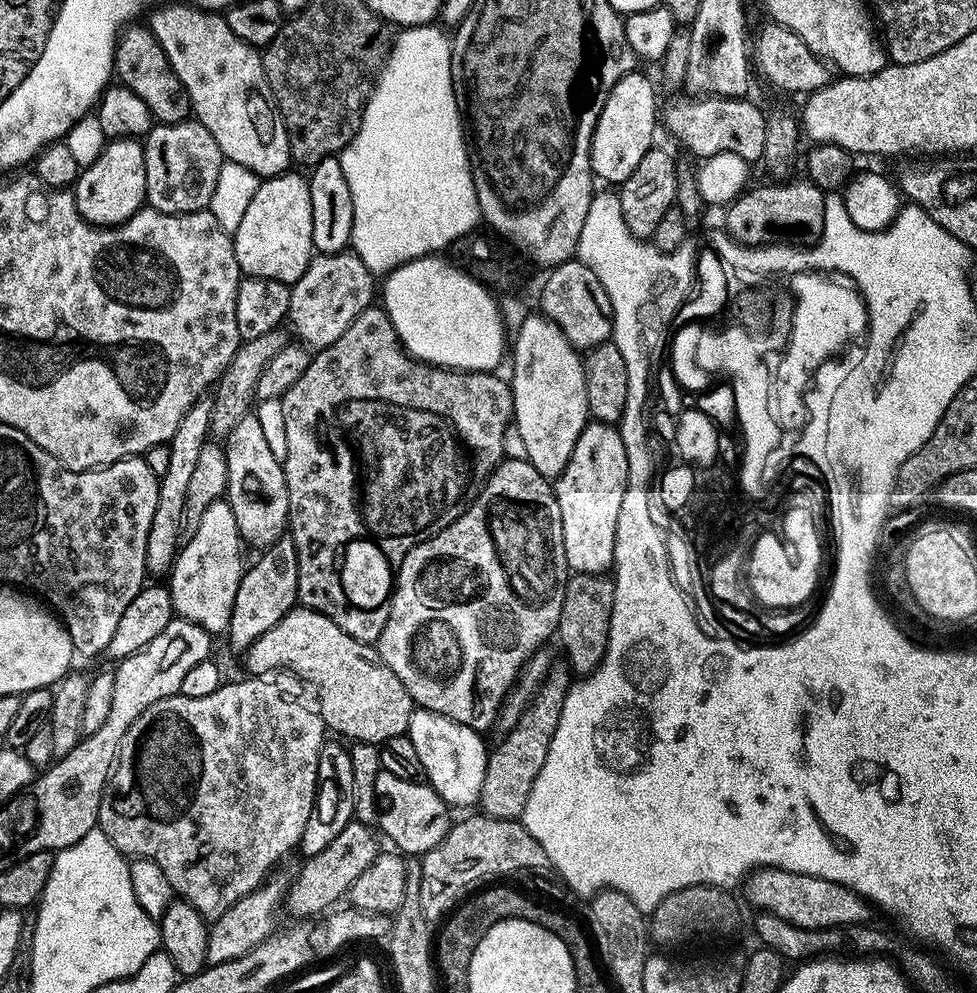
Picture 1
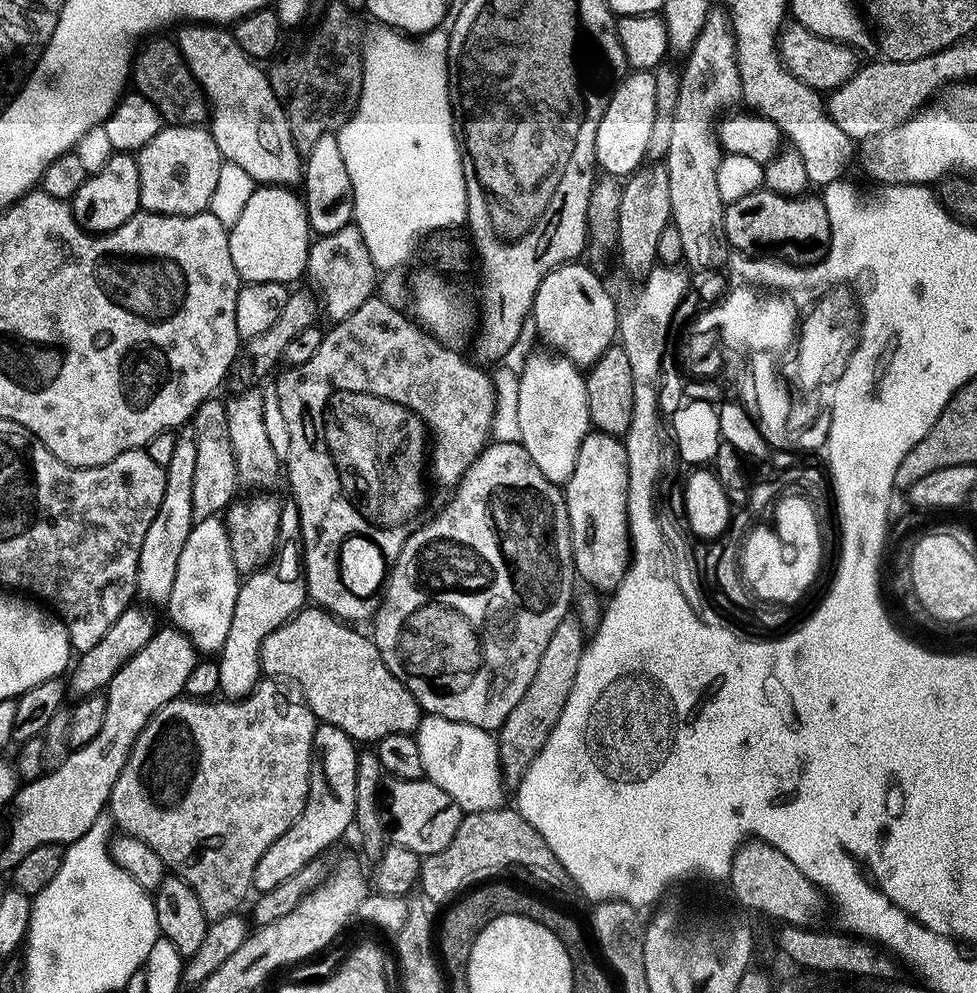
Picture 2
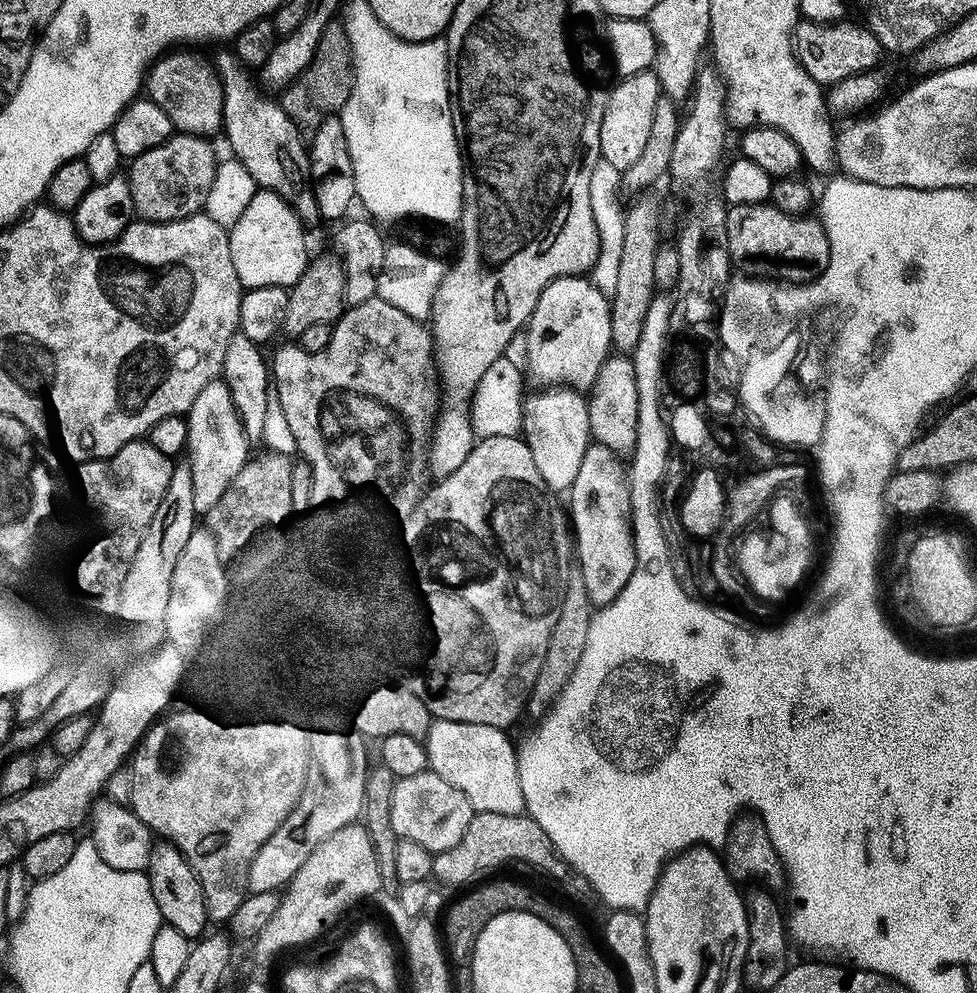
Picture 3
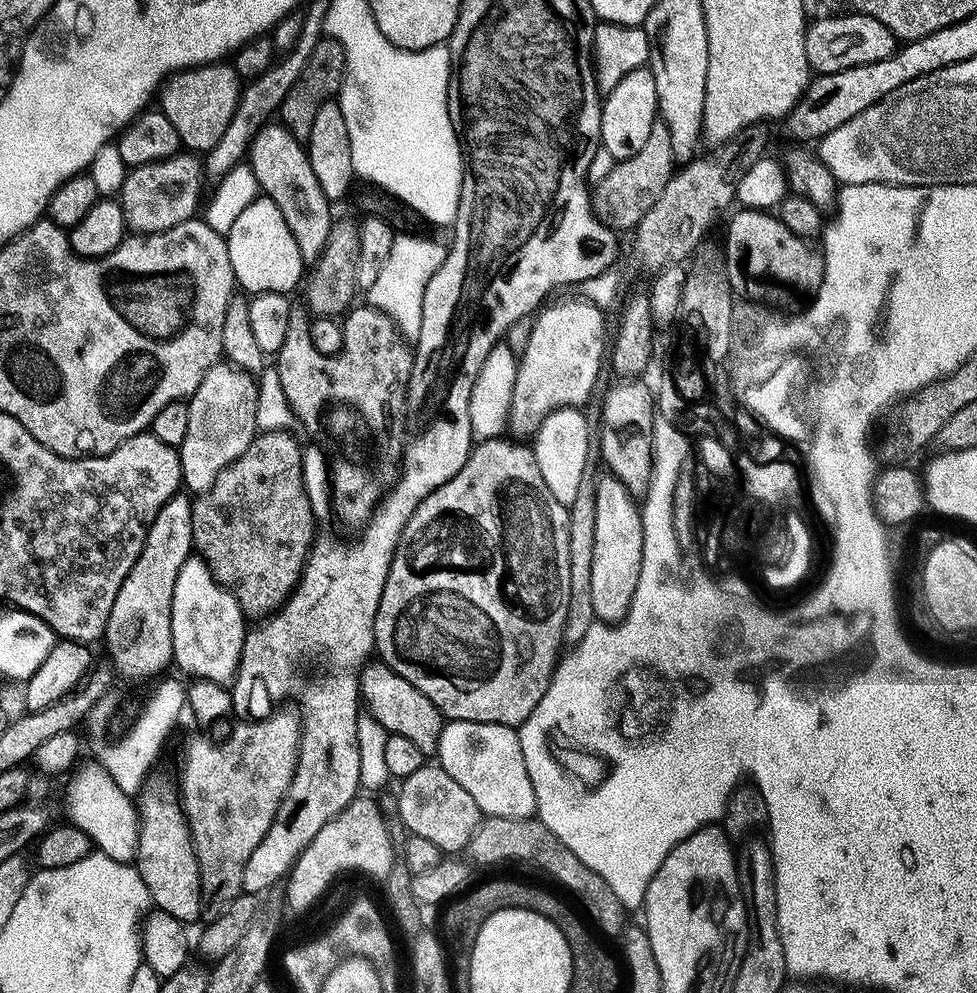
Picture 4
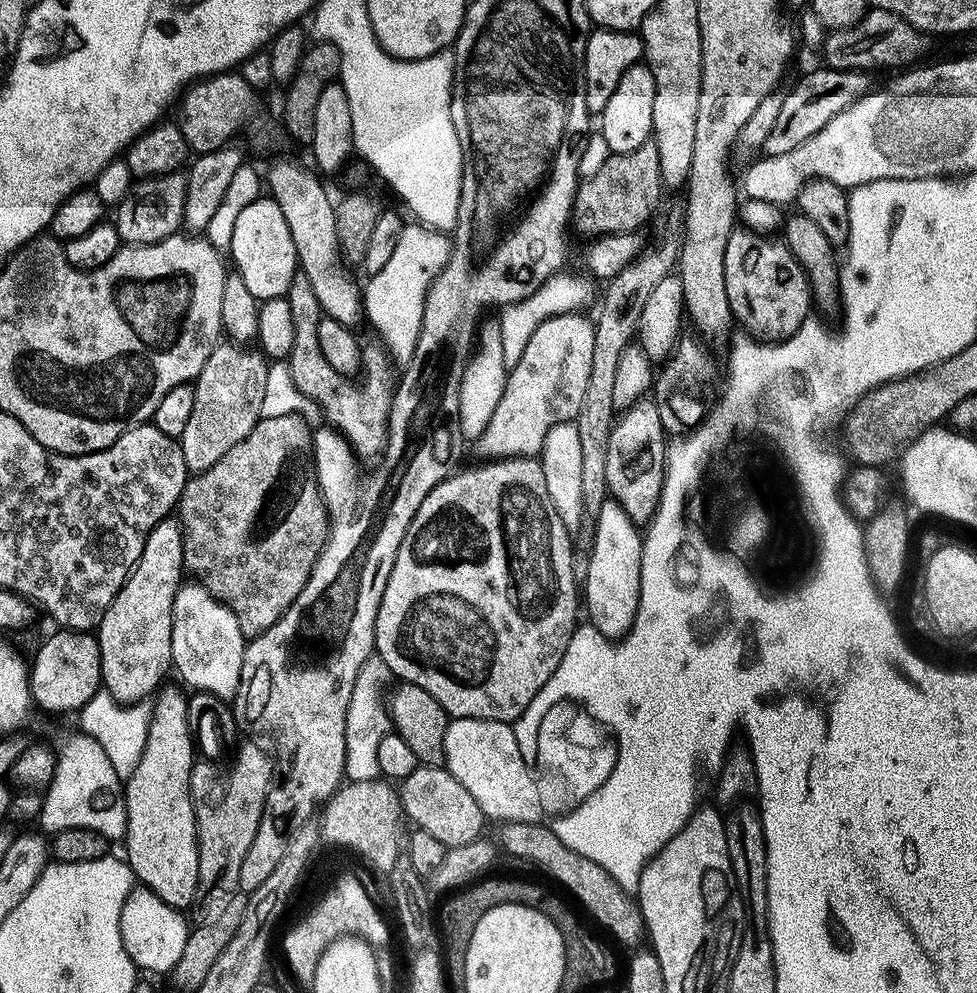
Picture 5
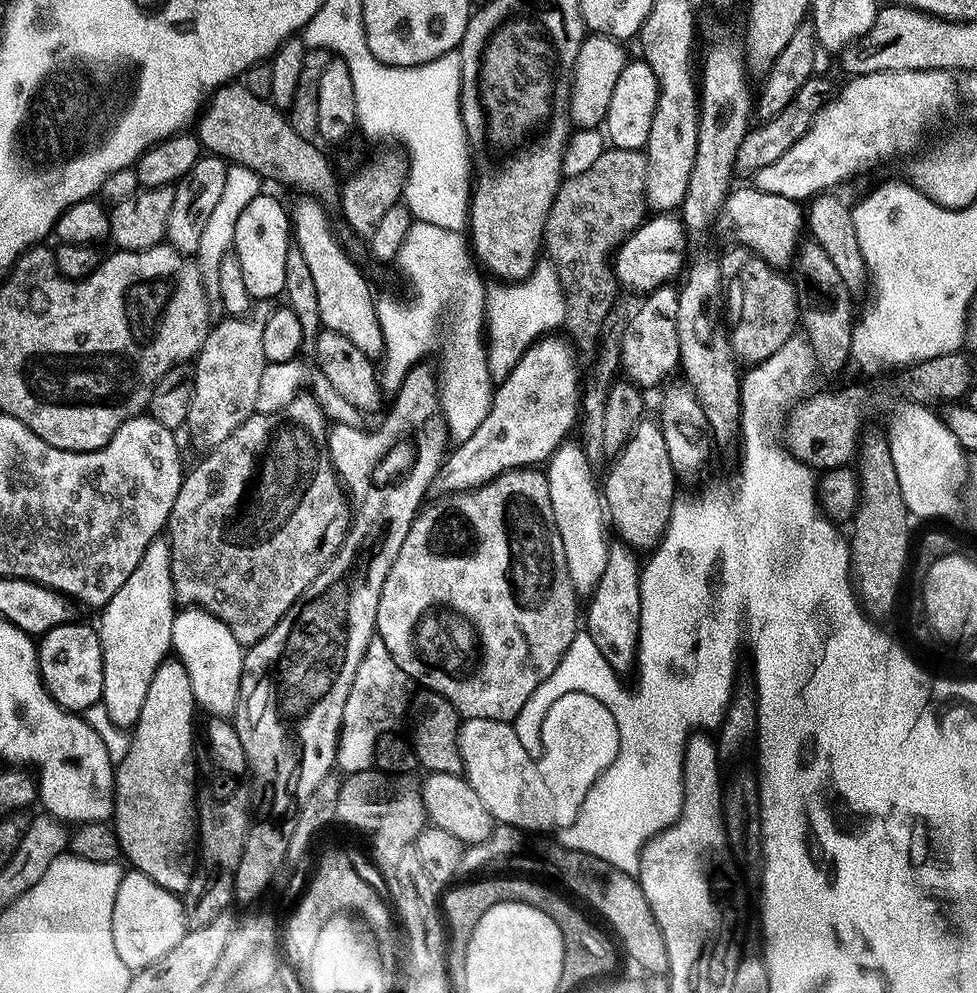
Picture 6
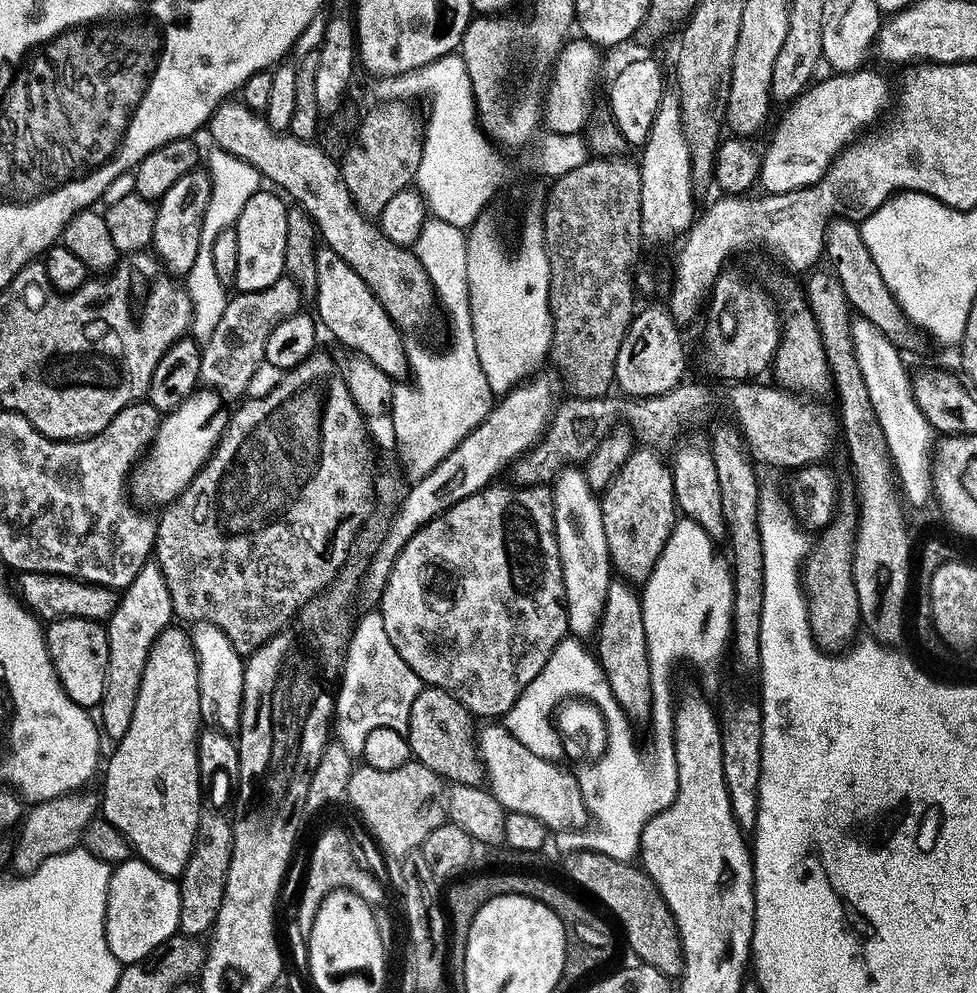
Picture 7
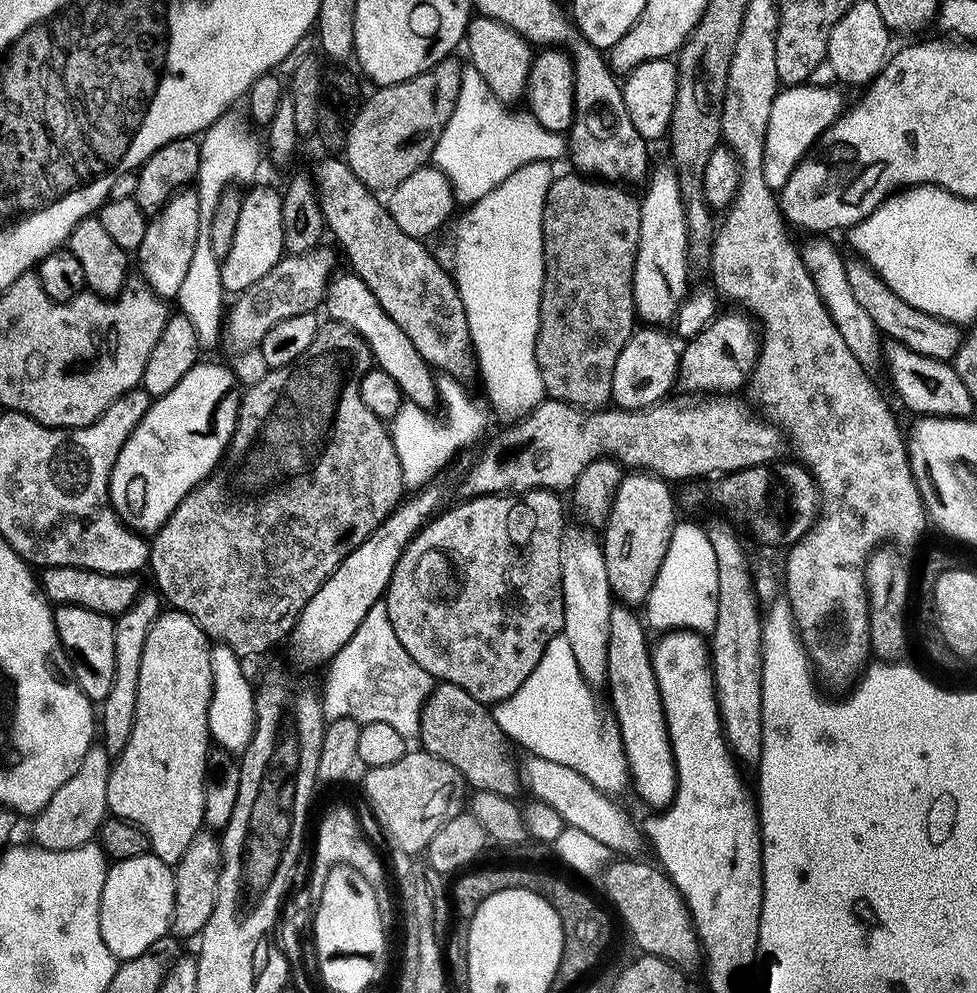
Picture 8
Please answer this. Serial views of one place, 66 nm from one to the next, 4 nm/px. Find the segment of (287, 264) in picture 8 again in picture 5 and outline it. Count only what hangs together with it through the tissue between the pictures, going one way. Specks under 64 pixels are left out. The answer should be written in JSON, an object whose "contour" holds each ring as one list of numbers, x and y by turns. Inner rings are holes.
{"contour":[[235,342,217,344,194,381,194,410,190,413,190,422,186,422,186,430,182,430,178,438,189,473,210,470,210,466,214,466,230,446,238,446,262,418,260,411,270,364,259,351,244,351,248,350]]}

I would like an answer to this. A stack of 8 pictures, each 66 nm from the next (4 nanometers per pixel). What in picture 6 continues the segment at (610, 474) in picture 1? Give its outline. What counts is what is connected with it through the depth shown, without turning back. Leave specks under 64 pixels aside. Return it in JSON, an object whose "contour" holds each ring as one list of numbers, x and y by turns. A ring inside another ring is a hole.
{"contour":[[616,542,609,547,606,570,598,586,590,593,592,600,588,604,588,637,602,650,602,658,617,674,631,673,636,663,636,650,640,646,640,615,642,614,642,594,640,578,641,561,636,561,637,553,623,542]]}

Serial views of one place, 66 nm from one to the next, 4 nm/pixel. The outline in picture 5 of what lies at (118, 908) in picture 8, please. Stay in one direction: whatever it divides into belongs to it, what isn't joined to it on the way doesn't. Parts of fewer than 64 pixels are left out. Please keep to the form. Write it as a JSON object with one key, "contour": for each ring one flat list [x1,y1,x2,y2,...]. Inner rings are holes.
{"contour":[[133,887,122,906,120,919,122,942,126,946,126,954,130,954,137,969,171,973,182,958,182,950,186,950,189,931,190,924,185,913,162,902,162,898,158,898,158,894,154,894,149,888]]}

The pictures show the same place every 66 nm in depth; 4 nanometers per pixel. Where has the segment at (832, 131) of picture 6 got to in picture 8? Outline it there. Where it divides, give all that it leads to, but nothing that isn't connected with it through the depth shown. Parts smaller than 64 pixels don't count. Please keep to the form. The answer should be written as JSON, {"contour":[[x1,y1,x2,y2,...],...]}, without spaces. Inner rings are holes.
{"contour":[[805,82,784,86,777,91,770,110,770,122,766,126,764,147,764,177,773,190,783,188,800,161,813,151,812,143,819,141,826,129,845,111,846,103,839,90,836,86]]}

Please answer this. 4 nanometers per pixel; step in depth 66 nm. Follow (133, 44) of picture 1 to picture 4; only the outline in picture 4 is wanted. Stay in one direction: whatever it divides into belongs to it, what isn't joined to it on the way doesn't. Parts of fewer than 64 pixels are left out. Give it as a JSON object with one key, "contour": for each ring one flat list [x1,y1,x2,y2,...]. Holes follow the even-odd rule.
{"contour":[[228,62,198,64,195,68,172,73,158,92,158,106,177,130,181,145,194,154,207,154,226,134,230,118,240,104,242,81]]}

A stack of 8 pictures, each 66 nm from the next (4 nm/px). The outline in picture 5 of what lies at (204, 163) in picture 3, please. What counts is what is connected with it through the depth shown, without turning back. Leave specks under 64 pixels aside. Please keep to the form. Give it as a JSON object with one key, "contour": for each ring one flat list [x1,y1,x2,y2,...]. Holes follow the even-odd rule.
{"contour":[[177,170,168,172,165,176,149,176,140,178,132,185,132,189,126,194,126,198,122,198,120,204,115,205,114,223,121,241,125,245,133,244,153,244,154,242,162,242,166,238,177,235,181,231,184,223,184,211,187,204,187,186,188,178,183,171]]}

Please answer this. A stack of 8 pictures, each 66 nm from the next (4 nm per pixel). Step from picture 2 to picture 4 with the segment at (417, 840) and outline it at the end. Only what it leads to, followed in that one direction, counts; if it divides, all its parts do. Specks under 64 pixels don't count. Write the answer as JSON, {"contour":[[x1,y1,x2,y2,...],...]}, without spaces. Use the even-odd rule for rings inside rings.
{"contour":[[425,762,421,768,414,770,414,774,399,781,398,787,396,812,411,835,434,842,434,846,438,846,444,854,460,854,467,849,482,813,474,798,470,798,470,794,466,794,466,790,462,790,462,786,458,786,458,782,454,782,439,763]]}

